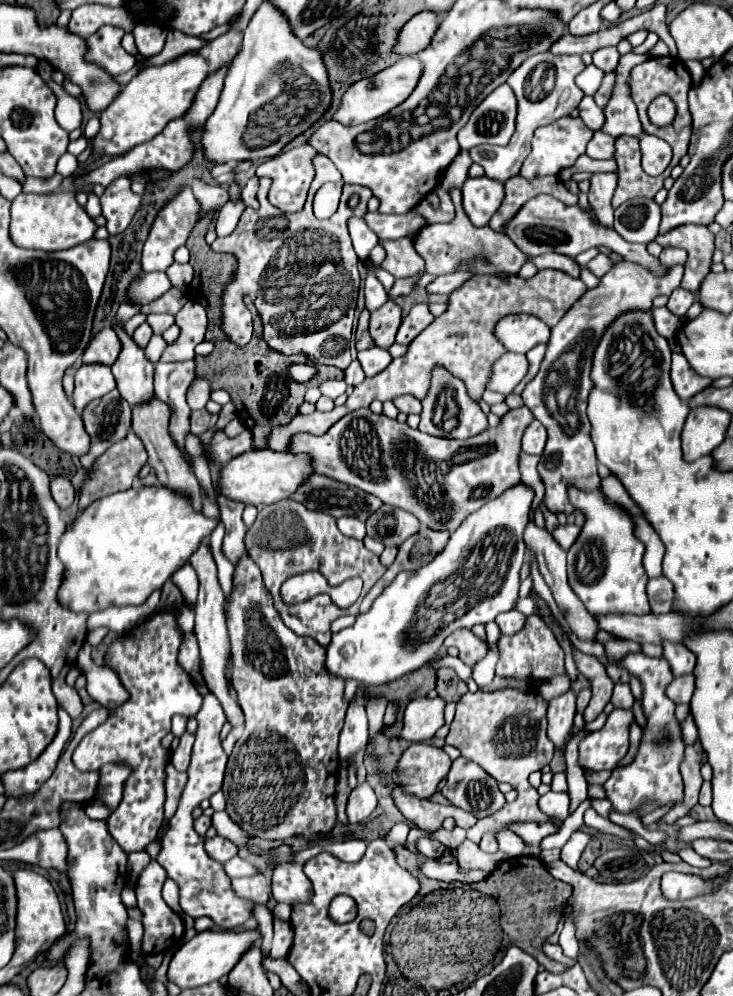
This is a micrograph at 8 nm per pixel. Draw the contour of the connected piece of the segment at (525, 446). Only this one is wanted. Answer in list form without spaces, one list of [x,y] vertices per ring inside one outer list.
[[[532,421],[522,437],[522,451],[530,455],[542,455],[546,445],[546,429],[540,421]]]

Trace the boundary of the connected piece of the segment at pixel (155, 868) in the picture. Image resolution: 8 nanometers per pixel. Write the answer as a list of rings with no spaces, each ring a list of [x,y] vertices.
[[[152,861],[140,875],[140,881],[136,885],[136,897],[138,897],[138,909],[142,911],[142,925],[144,925],[144,937],[142,937],[142,953],[144,955],[154,955],[154,953],[162,953],[168,951],[170,947],[174,947],[182,935],[184,935],[184,923],[182,919],[166,905],[166,901],[162,899],[162,883],[166,881],[166,871]]]

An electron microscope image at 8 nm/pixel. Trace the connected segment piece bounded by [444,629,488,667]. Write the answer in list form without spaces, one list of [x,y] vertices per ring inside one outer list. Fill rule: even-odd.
[[[458,629],[458,631],[454,631],[454,633],[444,641],[444,645],[446,645],[446,647],[450,647],[450,645],[458,647],[460,659],[462,659],[466,665],[470,665],[470,667],[474,667],[474,665],[486,655],[486,651],[488,651],[488,645],[486,645],[484,641],[480,641],[470,629]]]

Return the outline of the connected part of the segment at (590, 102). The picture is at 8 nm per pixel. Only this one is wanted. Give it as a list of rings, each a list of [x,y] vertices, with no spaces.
[[[586,95],[582,101],[580,101],[580,105],[578,105],[578,109],[580,109],[580,119],[592,129],[592,131],[600,131],[602,129],[602,125],[604,125],[604,111],[594,103],[594,99],[590,97],[590,95]]]

